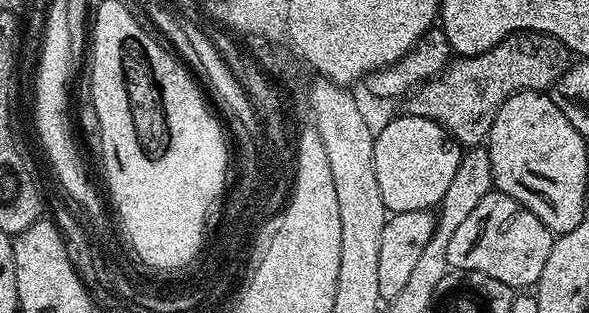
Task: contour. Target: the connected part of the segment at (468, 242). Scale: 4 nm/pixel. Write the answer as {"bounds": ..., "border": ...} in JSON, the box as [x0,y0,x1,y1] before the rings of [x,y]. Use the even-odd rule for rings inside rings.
{"bounds":[448,191,553,291],"border":[[[493,191],[484,196],[482,203],[478,203],[478,207],[474,207],[474,211],[470,211],[470,215],[460,224],[458,231],[454,231],[454,236],[450,238],[448,263],[452,269],[482,271],[482,275],[490,275],[490,279],[498,279],[498,283],[506,283],[513,290],[520,291],[523,285],[535,286],[542,275],[542,267],[546,267],[553,240],[552,230],[546,228],[534,211],[522,207],[522,203],[510,199],[510,195]]]}

